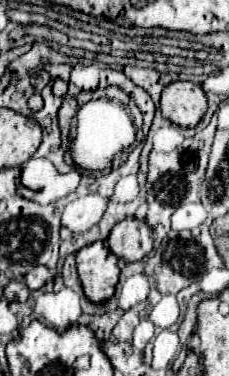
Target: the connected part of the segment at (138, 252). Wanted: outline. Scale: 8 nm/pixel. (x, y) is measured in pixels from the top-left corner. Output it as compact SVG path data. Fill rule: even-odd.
M128 218L112 228L106 244L116 258L136 262L152 252L152 230L144 220Z

